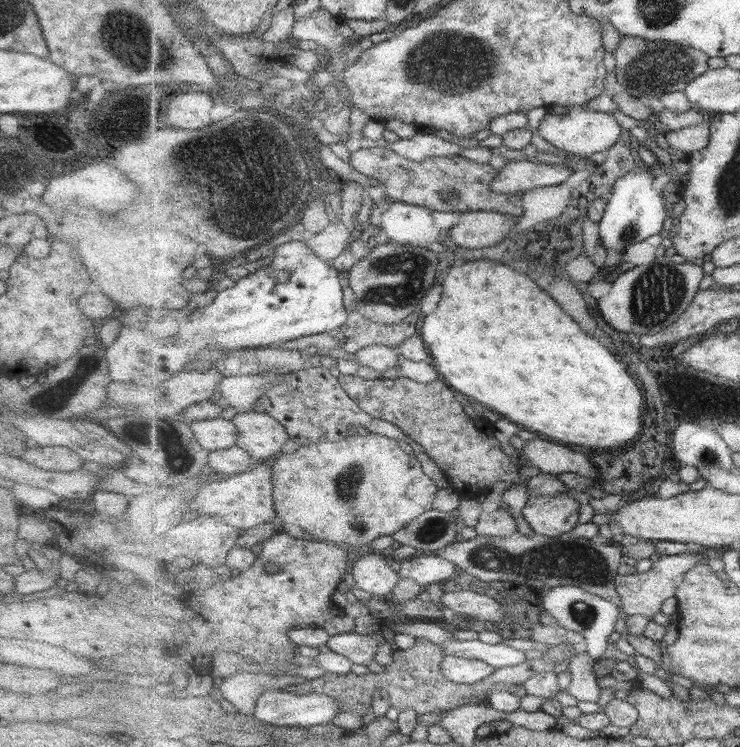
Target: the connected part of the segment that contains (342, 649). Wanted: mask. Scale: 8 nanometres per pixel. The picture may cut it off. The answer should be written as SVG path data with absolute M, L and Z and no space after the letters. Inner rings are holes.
M340 633L333 635L327 641L331 651L349 657L353 663L366 665L368 662L375 662L375 652L379 644L387 642L389 636L382 634L361 635L357 633Z

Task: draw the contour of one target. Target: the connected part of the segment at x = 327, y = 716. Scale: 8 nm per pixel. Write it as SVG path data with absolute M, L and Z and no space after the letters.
M277 689L259 698L254 717L263 724L280 727L306 727L328 723L340 712L338 702L326 694L304 694Z

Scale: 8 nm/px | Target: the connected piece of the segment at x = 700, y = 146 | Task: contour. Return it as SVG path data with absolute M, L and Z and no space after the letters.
M703 121L695 126L683 127L666 134L666 141L673 150L682 150L687 154L705 150L710 143L711 123Z

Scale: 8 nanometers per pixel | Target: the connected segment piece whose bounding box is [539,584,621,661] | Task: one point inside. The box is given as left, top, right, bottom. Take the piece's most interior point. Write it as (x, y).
(594, 617)

